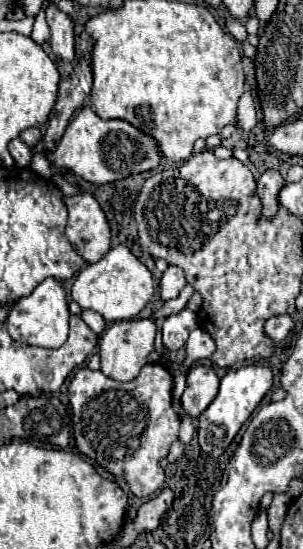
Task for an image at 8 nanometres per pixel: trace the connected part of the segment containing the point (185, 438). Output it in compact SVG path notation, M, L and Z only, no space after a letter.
M183 417L183 419L181 419L181 431L179 431L179 441L181 441L183 445L187 445L187 443L191 441L193 433L195 433L195 429L193 429L193 419L191 419L191 417Z

